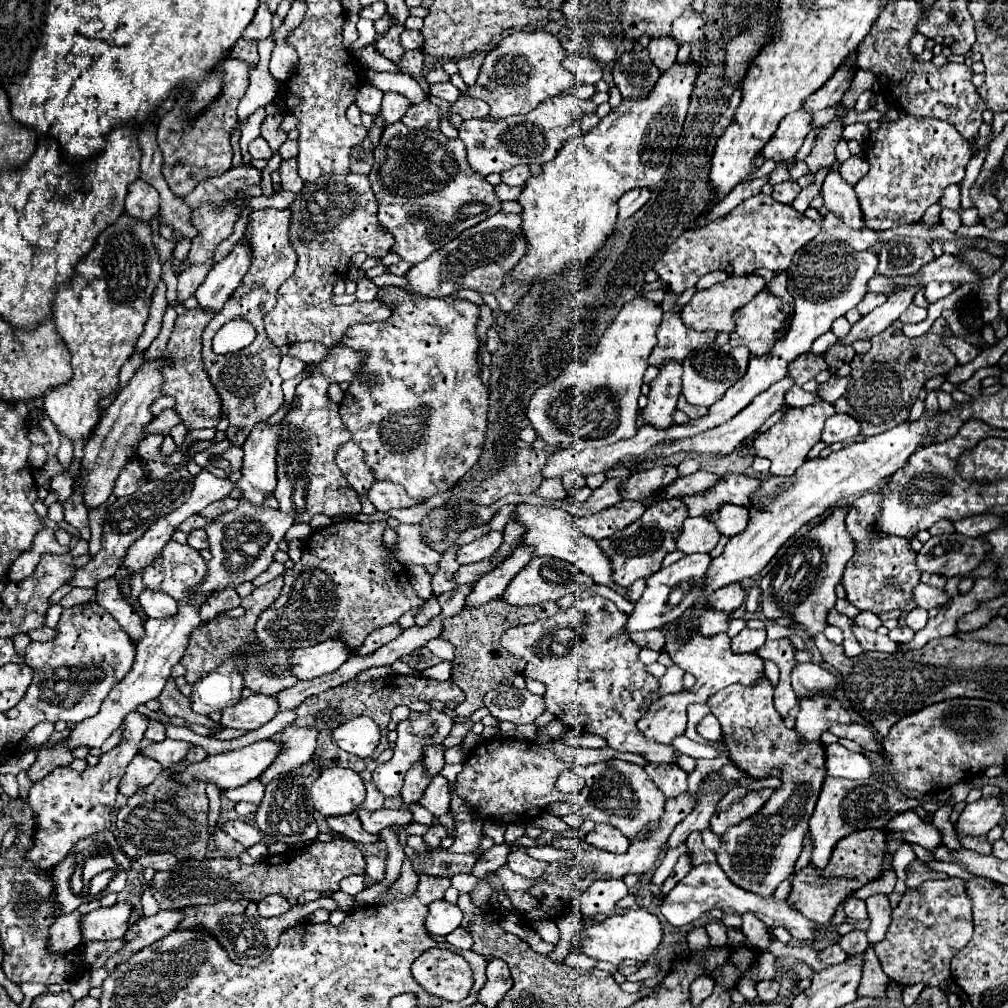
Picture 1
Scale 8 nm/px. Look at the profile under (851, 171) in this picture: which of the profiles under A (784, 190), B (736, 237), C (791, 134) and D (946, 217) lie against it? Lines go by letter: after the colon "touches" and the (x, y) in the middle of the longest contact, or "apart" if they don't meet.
A: apart
B: apart
C: apart
D: apart

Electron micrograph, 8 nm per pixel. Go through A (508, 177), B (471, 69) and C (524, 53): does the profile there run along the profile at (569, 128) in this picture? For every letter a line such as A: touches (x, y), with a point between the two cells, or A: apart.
A: touches (516, 165)
B: apart
C: touches (524, 113)

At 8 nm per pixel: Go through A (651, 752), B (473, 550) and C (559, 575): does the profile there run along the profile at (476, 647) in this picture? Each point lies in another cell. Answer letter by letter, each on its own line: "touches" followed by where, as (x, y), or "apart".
A: touches (520, 625)
B: apart
C: touches (526, 606)

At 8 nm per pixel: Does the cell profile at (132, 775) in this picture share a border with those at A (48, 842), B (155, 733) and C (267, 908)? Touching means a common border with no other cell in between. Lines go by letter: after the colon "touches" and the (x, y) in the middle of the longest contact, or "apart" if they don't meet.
A: touches (125, 771)
B: apart
C: apart

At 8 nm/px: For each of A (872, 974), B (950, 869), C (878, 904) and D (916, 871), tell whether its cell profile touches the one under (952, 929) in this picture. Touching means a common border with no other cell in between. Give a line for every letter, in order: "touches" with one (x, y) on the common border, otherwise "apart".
A: touches (881, 964)
B: touches (958, 877)
C: touches (887, 930)
D: touches (926, 882)

